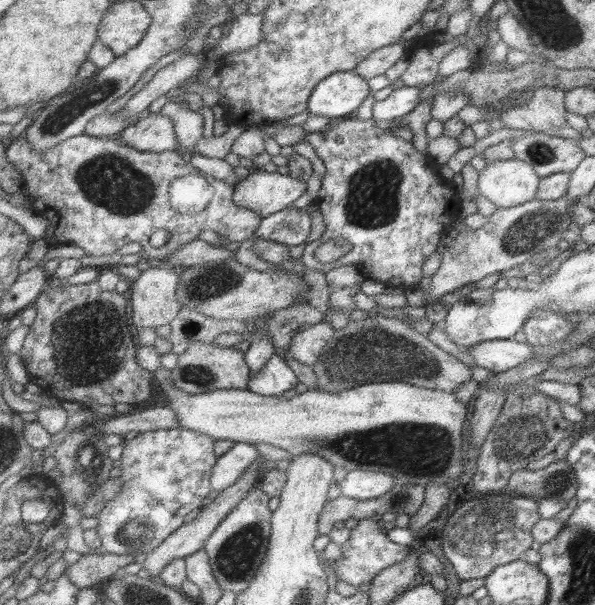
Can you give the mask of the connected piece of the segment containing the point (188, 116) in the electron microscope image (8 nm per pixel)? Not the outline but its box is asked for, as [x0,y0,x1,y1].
[158,101,202,154]

